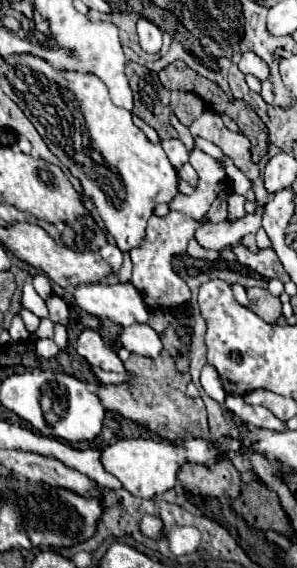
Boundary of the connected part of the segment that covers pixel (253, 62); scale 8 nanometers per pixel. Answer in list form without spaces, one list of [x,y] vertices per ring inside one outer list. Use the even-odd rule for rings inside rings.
[[[244,52],[240,62],[238,62],[238,68],[244,74],[254,74],[258,80],[266,80],[270,76],[266,62],[262,62],[262,58],[258,58],[254,52]]]

